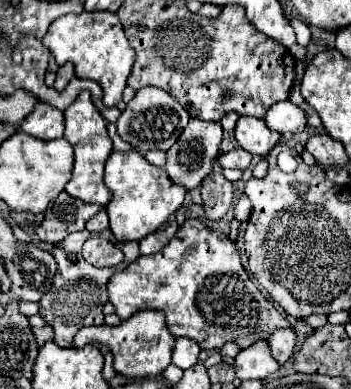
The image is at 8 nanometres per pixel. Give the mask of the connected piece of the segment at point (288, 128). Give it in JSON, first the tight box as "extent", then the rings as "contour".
{"extent":[265,102,307,134],"contour":[[[277,102],[275,106],[271,106],[265,114],[265,124],[269,130],[273,132],[289,132],[289,134],[297,134],[307,126],[307,118],[303,114],[303,110],[295,104],[287,102]]]}

